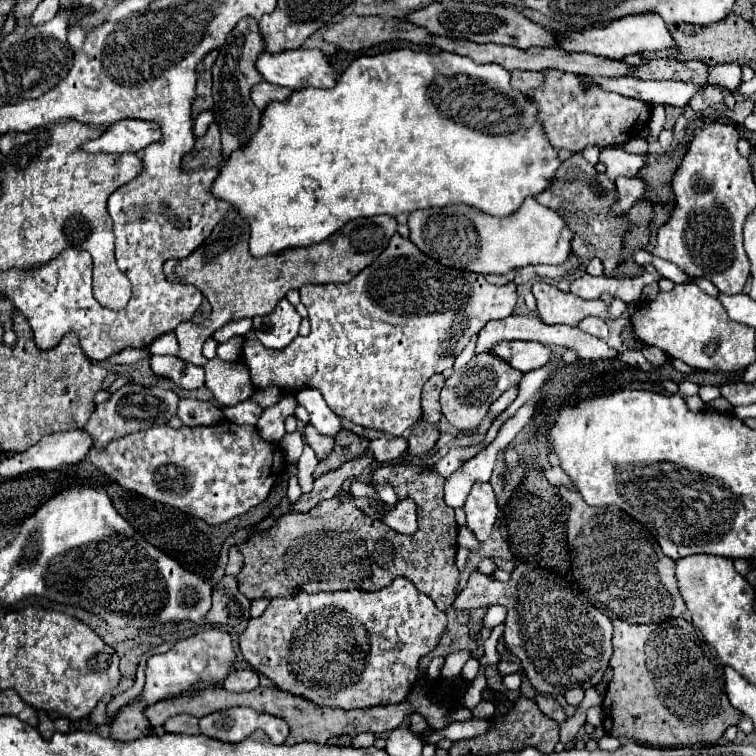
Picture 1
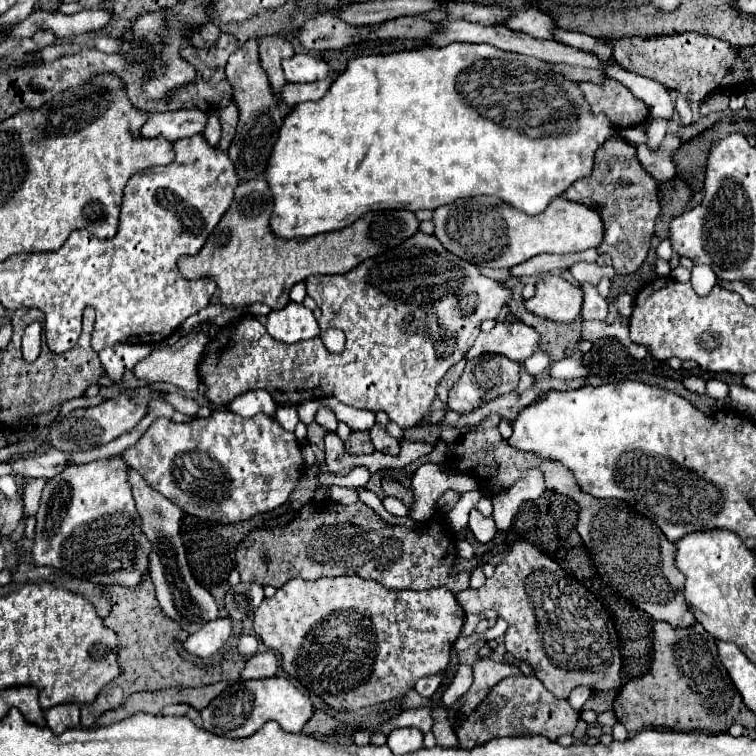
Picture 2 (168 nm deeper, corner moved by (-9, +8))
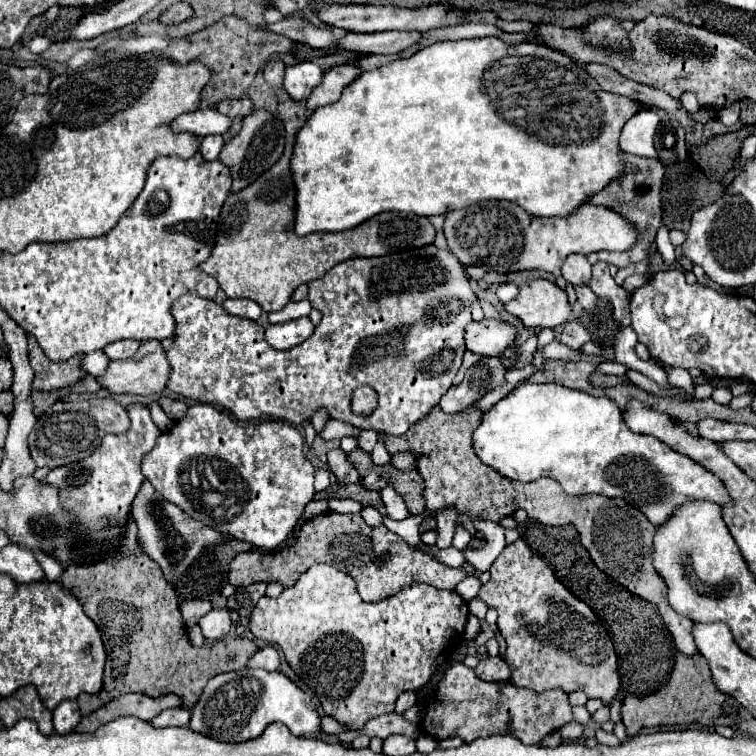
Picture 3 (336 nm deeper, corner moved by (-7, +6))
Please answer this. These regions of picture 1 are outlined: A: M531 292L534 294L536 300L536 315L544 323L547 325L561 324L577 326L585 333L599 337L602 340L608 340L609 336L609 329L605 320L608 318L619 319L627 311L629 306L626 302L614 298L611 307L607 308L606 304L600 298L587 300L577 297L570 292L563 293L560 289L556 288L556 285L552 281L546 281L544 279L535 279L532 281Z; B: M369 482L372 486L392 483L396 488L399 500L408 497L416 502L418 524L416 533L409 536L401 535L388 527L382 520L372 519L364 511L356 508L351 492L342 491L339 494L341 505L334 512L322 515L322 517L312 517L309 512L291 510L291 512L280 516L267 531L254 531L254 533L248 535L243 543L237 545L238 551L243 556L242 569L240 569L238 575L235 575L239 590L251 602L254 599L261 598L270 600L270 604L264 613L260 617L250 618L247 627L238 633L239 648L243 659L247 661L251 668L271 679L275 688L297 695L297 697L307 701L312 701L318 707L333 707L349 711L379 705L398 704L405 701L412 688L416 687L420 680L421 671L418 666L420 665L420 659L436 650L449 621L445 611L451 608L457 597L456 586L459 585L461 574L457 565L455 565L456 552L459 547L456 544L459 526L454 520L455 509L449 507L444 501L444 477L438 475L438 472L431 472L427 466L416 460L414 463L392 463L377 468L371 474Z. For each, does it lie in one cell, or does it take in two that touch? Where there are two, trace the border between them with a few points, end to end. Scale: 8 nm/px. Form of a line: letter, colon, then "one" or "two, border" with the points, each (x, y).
A: two, border (604, 320), (597, 316), (589, 315), (577, 326)
B: two, border (270, 600), (300, 590), (310, 593), (379, 589), (394, 578), (404, 576), (444, 612)

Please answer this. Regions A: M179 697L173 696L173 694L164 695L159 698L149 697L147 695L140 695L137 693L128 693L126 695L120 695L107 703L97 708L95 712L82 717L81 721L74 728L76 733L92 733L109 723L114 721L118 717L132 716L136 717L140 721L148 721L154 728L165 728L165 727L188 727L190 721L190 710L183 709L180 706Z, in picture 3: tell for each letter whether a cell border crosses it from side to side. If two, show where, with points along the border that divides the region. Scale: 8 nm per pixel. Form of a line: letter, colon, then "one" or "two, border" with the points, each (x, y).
A: two, border (179, 706), (165, 708), (150, 722)

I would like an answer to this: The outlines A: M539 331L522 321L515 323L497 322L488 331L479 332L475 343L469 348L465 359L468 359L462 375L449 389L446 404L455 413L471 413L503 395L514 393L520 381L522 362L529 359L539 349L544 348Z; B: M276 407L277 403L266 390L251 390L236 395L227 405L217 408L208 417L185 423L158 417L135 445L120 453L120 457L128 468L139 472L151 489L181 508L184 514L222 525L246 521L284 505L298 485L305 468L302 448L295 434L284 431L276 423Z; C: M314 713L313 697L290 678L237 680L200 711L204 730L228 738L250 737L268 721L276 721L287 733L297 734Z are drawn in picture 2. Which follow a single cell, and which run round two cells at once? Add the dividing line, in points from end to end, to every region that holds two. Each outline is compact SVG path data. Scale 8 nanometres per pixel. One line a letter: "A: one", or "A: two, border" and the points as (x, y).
A: two, border (468, 359), (479, 354), (496, 352), (521, 364)
B: two, border (222, 408), (244, 417), (258, 412), (264, 412), (273, 416)
C: one

